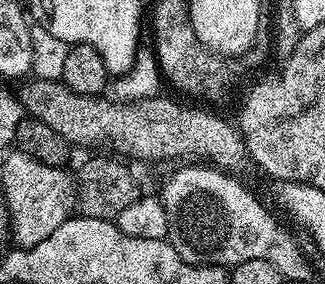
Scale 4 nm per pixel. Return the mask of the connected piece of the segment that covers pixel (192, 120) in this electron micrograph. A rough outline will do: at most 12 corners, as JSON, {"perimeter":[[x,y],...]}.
{"perimeter":[[29,79],[24,112],[70,146],[247,163],[238,126],[166,95],[127,102]]}

